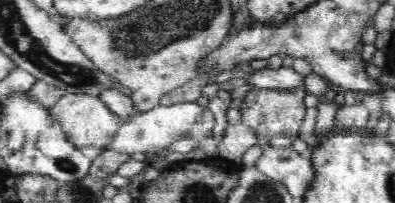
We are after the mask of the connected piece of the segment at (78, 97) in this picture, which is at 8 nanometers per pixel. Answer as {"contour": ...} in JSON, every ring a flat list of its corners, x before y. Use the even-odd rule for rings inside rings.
{"contour":[[66,93,49,111,51,117,57,120,61,131,71,144,79,150,88,149,89,147,105,147,111,141,111,138,117,133,121,127,121,114,109,109,99,98,91,96,87,93]]}

